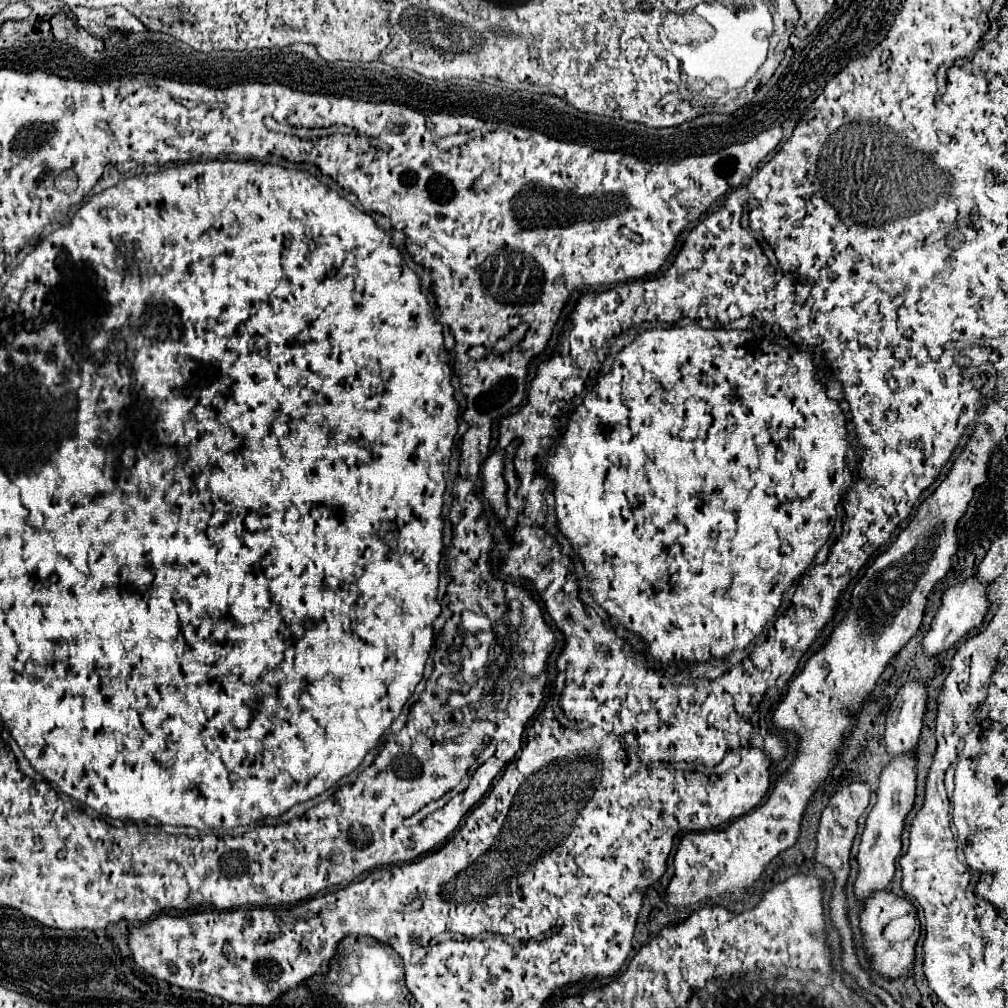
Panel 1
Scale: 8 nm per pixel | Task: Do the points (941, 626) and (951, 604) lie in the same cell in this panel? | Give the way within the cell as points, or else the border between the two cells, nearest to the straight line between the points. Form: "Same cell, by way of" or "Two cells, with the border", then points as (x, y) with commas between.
Same cell, by way of (941, 624)

